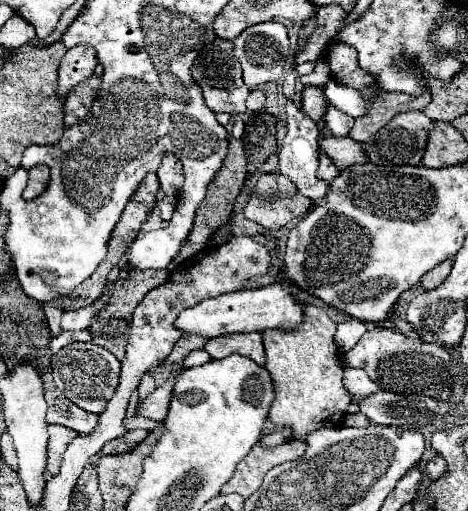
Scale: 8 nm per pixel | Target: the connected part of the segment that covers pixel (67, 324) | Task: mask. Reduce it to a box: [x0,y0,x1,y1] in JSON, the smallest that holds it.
[60,290,110,330]

